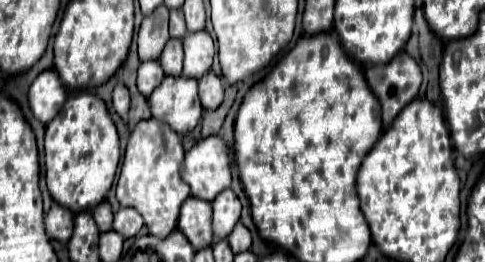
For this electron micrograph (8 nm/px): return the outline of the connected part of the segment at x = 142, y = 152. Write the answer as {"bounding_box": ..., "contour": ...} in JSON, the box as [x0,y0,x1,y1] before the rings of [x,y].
{"bounding_box":[117,119,189,239],"contour":[[[157,119],[139,121],[127,143],[117,183],[117,201],[121,207],[135,207],[145,221],[147,233],[157,239],[165,239],[177,227],[179,209],[189,197],[189,187],[179,175],[183,167],[183,153],[181,137],[167,127],[167,123]]]}

